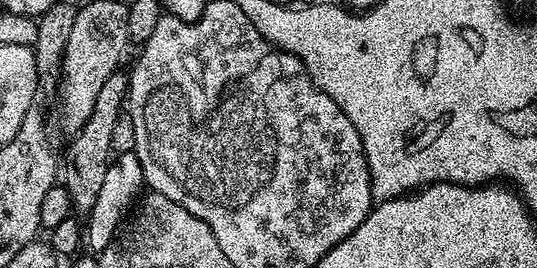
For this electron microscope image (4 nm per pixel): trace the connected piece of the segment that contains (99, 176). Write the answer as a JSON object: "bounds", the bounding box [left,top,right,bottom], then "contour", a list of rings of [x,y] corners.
{"bounds":[62,70,129,218],"contour":[[[118,70],[106,78],[98,98],[94,102],[94,110],[90,110],[90,118],[78,131],[71,133],[68,149],[62,152],[62,186],[70,194],[73,213],[77,217],[87,218],[90,210],[98,202],[98,194],[102,190],[102,181],[106,179],[108,165],[114,159],[112,139],[114,138],[114,122],[125,111],[128,95],[129,73]]]}

